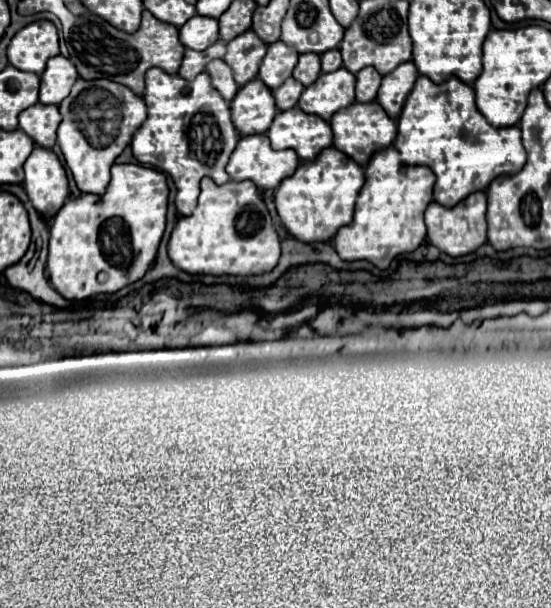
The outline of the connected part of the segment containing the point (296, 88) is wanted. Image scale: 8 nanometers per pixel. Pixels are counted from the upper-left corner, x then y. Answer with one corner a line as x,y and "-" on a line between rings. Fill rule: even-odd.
288,78
280,88
276,88
272,92
278,110
290,110
290,108
294,108
298,104
298,100
300,100
302,90
304,90
304,86
298,80

